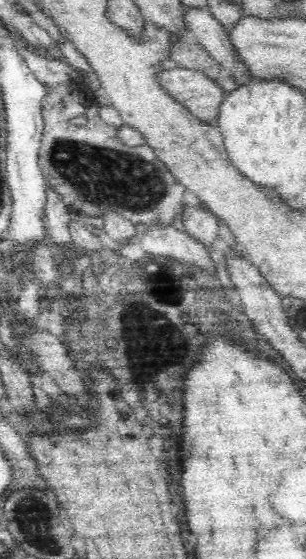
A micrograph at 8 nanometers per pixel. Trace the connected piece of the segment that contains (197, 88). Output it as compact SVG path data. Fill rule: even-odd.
M176 67L160 70L156 79L164 92L180 102L195 118L206 123L217 119L223 90L203 73Z

